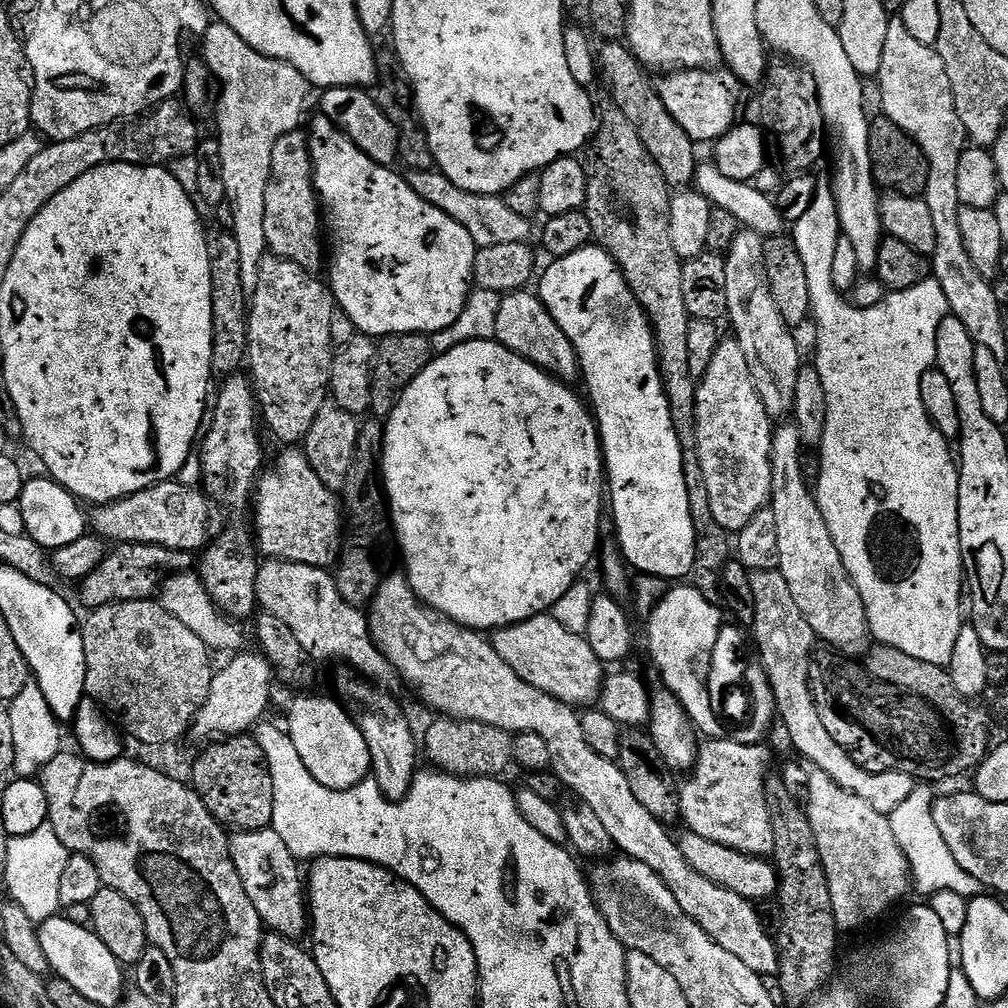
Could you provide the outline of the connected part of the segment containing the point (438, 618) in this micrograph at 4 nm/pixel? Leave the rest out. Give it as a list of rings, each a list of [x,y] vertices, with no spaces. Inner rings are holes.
[[[387,575],[381,581],[380,589],[376,591],[376,596],[366,612],[372,639],[399,676],[401,674],[408,683],[418,688],[421,698],[441,717],[473,720],[488,726],[498,726],[513,734],[533,732],[538,734],[538,738],[546,738],[546,746],[550,746],[552,758],[551,771],[564,783],[565,789],[593,807],[594,814],[606,829],[606,834],[610,834],[613,845],[623,855],[650,866],[650,870],[654,870],[658,878],[662,878],[662,882],[670,886],[670,892],[674,894],[674,898],[678,898],[678,906],[682,906],[682,910],[686,910],[686,914],[694,918],[694,922],[698,922],[698,926],[702,926],[702,930],[706,930],[706,934],[710,934],[710,938],[714,938],[714,942],[718,942],[722,950],[734,954],[734,958],[740,959],[745,966],[750,966],[750,970],[760,976],[775,977],[780,970],[780,949],[773,933],[771,936],[764,929],[764,924],[756,913],[757,905],[710,882],[710,878],[702,878],[702,874],[698,874],[698,870],[694,870],[694,866],[686,862],[679,843],[668,833],[671,831],[660,824],[658,818],[654,818],[654,814],[650,814],[650,810],[646,810],[646,806],[638,802],[638,798],[634,798],[634,790],[630,790],[630,782],[626,782],[626,774],[620,769],[619,763],[602,758],[602,754],[594,754],[594,750],[590,750],[586,737],[582,735],[577,709],[571,704],[563,704],[550,694],[539,692],[534,686],[530,686],[530,682],[522,682],[522,678],[518,678],[518,674],[514,674],[514,670],[510,670],[510,666],[502,662],[502,654],[494,650],[491,639],[485,633],[462,626],[449,616],[428,607],[408,583],[407,575],[399,575]]]

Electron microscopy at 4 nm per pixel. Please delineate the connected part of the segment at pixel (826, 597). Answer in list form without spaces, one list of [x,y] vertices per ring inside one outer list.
[[[781,423],[772,433],[770,501],[770,509],[778,528],[776,554],[781,559],[778,571],[782,578],[786,578],[786,586],[790,586],[790,598],[794,598],[806,622],[810,622],[810,630],[814,630],[817,641],[824,643],[825,640],[828,643],[825,645],[835,651],[859,658],[870,648],[866,606],[842,562],[842,554],[838,554],[838,546],[834,546],[830,526],[826,526],[826,518],[822,518],[822,510],[813,489],[804,476],[801,455],[800,431],[795,423]]]

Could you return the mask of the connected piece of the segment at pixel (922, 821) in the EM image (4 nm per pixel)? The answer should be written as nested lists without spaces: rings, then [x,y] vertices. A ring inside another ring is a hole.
[[[918,786],[888,816],[890,830],[894,830],[894,838],[898,838],[898,846],[902,846],[902,854],[908,859],[910,884],[913,889],[921,892],[921,897],[930,898],[935,892],[954,890],[954,894],[962,894],[969,898],[981,895],[982,886],[974,878],[974,874],[966,874],[954,854],[950,854],[950,846],[946,846],[946,838],[942,838],[938,826],[934,823],[934,795],[928,786]]]

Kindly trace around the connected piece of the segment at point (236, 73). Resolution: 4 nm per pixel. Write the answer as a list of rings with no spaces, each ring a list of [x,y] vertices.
[[[209,23],[203,34],[202,43],[204,43],[202,59],[208,65],[211,79],[215,83],[216,80],[220,83],[220,105],[216,108],[216,128],[220,131],[218,141],[221,148],[221,168],[218,175],[225,183],[226,202],[232,207],[230,231],[238,242],[240,265],[242,265],[242,286],[251,294],[258,286],[258,274],[268,252],[266,190],[272,180],[274,146],[280,138],[301,127],[300,119],[304,116],[304,103],[308,100],[310,85],[306,78],[302,78],[302,74],[298,74],[298,70],[294,70],[294,66],[258,54],[258,50],[246,46],[246,42],[242,42],[242,38],[238,38],[238,34],[234,34],[234,30],[230,30],[230,26],[225,24]]]

